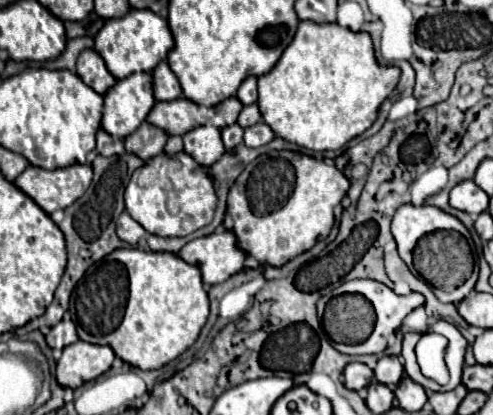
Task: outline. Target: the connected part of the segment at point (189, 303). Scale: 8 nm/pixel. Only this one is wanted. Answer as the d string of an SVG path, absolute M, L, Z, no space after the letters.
M116 249L100 263L92 265L72 295L72 313L78 325L78 337L88 343L108 345L126 363L138 369L160 369L162 365L184 353L200 335L208 319L208 293L202 285L202 275L196 265L182 261L174 253L166 251L142 251L142 249Z

